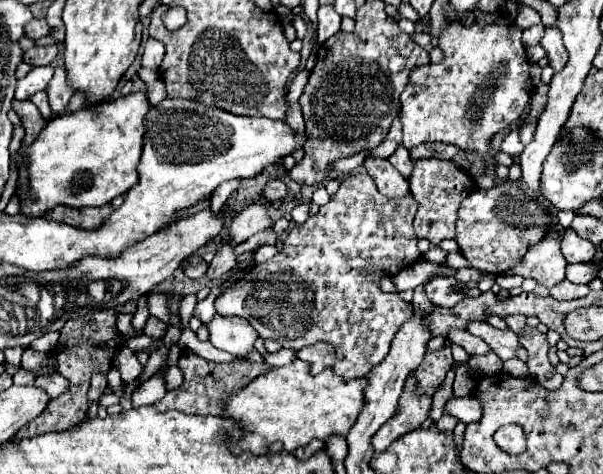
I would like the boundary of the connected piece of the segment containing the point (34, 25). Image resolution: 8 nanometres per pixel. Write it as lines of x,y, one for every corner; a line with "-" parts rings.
32,19
24,29
26,29
26,35
30,39
40,39
40,37
44,37
44,35
50,33
50,27
48,27
46,19

